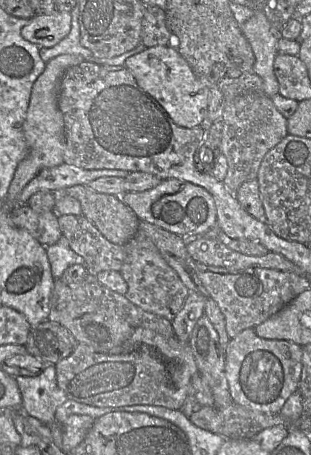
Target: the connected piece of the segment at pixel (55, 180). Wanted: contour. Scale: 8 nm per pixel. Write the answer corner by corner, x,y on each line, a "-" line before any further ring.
63,162
62,164
44,168
24,187
22,194
49,189
55,191
73,185
88,184
100,177
126,177
129,172
120,169
83,169

